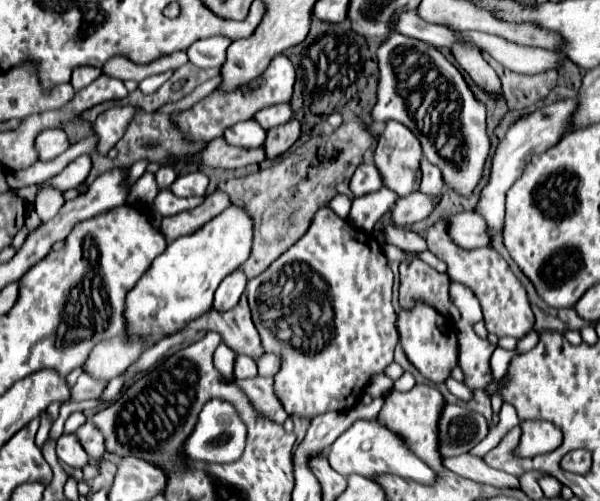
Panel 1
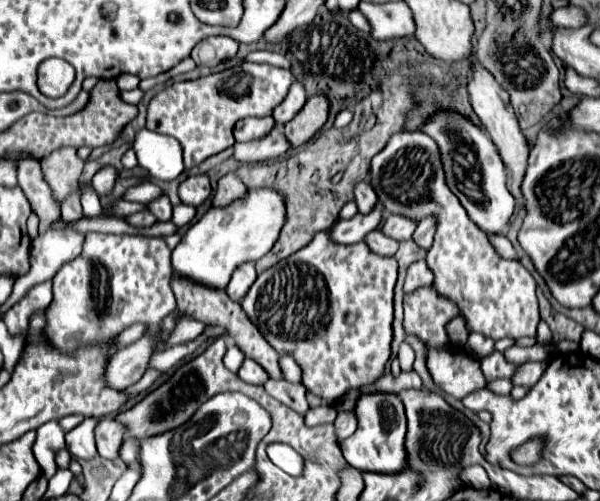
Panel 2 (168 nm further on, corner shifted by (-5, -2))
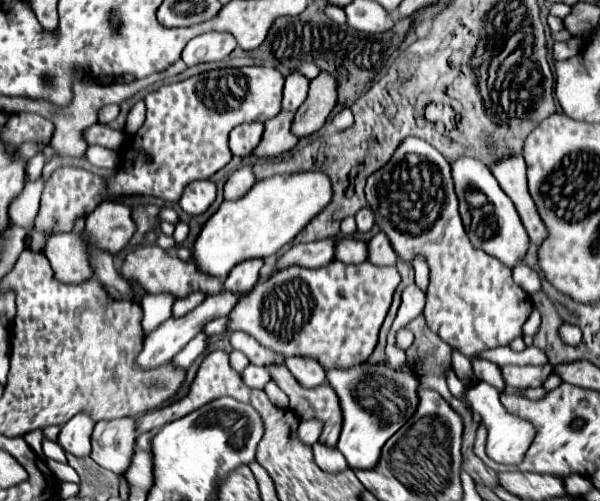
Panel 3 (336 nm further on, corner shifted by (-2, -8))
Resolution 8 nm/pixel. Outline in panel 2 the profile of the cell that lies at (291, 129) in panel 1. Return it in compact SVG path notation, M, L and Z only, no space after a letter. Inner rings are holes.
M313 95L307 99L303 109L285 125L285 135L289 137L291 147L307 143L327 121L329 101L325 95Z

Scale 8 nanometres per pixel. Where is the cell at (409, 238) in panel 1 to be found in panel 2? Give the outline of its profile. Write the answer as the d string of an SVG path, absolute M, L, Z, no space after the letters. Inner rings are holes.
M371 231L367 233L367 237L363 239L367 243L367 247L375 253L375 255L395 255L397 249L399 249L399 243L385 237L381 231Z

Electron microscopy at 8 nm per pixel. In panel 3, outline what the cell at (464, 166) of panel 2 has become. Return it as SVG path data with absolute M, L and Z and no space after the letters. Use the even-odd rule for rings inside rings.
M464 155L462 159L452 161L452 179L454 179L454 191L460 201L462 223L472 245L498 257L506 267L520 263L528 249L528 235L526 235L526 229L522 227L522 221L520 221L520 215L516 213L514 203L500 189L492 171L482 161L470 159Z

